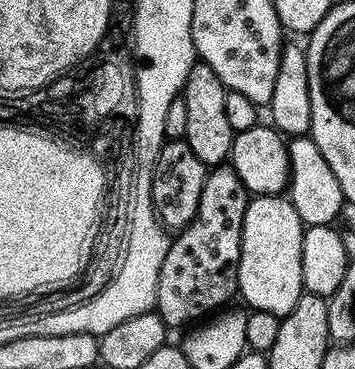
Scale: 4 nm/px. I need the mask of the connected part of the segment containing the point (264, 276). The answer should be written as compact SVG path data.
M256 123L249 131L235 133L231 142L229 164L241 179L248 194L260 193L263 196L252 196L247 203L243 220L243 242L239 252L238 296L240 298L243 296L251 304L252 310L260 313L272 313L274 317L282 319L287 316L289 311L293 311L293 307L305 292L301 275L301 247L303 246L305 226L286 196L271 197L274 193L281 192L282 189L284 192L289 185L291 164L287 158L287 141L284 134L267 123Z

